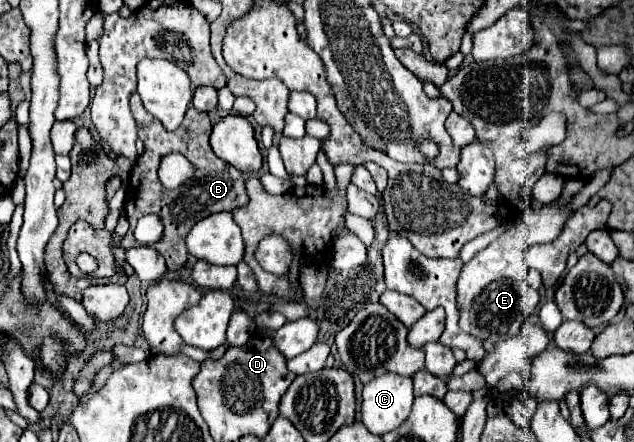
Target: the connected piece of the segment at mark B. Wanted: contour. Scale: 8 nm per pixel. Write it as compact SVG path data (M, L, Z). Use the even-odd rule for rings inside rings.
M136 92L130 98L130 108L132 108L132 116L134 116L134 120L138 124L138 138L144 140L146 150L144 150L142 156L138 156L138 160L134 162L132 174L130 174L132 190L126 192L126 216L128 216L128 222L130 222L130 230L122 238L120 246L124 246L124 248L138 246L140 242L136 242L136 238L134 238L134 228L136 228L138 218L146 216L146 214L156 214L156 216L160 216L160 220L164 224L164 234L162 234L162 238L158 242L154 242L154 248L166 258L166 266L170 270L180 270L186 264L186 258L188 258L186 240L184 240L186 232L198 220L206 218L208 214L222 212L222 210L232 212L234 208L240 208L240 206L244 206L248 202L246 188L244 188L244 176L236 168L230 168L224 160L220 160L212 152L212 148L208 144L208 136L210 136L210 130L212 130L208 114L198 112L194 106L190 106L186 116L184 116L184 122L180 124L180 128L174 130L174 132L168 132L160 124L160 120L156 120L152 114L148 114L144 110L144 106L140 102L140 96ZM170 152L184 154L196 166L192 186L188 186L184 190L168 192L160 184L156 170L158 170L160 158L170 154Z

